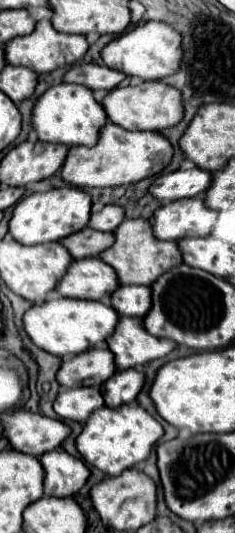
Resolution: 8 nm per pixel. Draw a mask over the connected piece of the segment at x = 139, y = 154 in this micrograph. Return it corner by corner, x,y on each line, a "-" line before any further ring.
108,122
100,130
100,138
94,148
70,148
70,154
62,166
62,180
80,188
128,186
160,174
170,164
172,154
172,144
160,132
128,132

